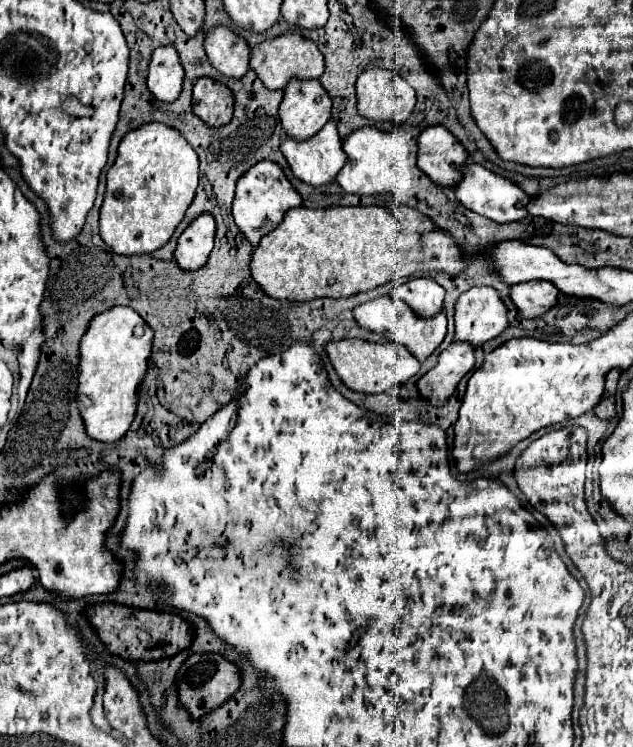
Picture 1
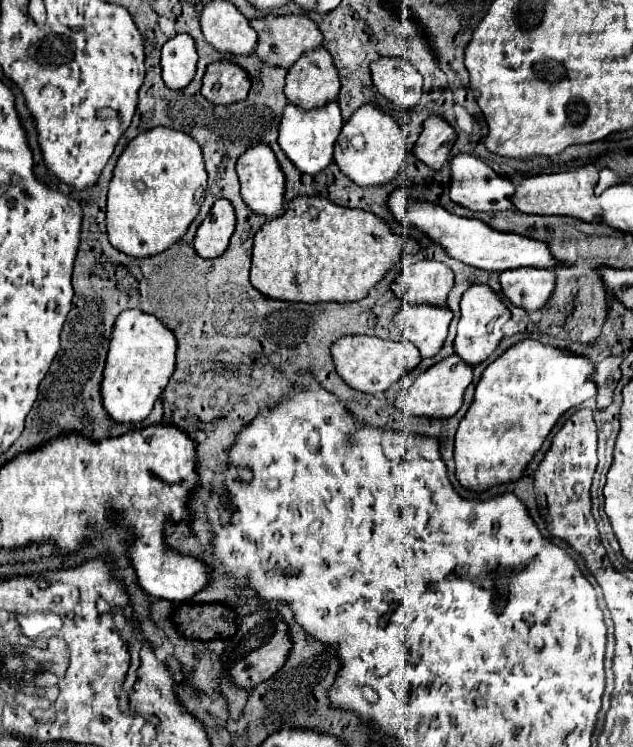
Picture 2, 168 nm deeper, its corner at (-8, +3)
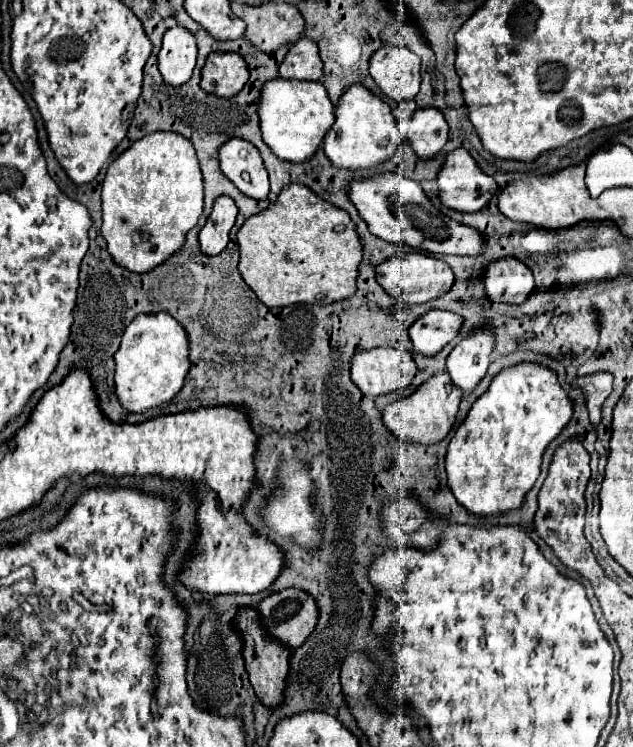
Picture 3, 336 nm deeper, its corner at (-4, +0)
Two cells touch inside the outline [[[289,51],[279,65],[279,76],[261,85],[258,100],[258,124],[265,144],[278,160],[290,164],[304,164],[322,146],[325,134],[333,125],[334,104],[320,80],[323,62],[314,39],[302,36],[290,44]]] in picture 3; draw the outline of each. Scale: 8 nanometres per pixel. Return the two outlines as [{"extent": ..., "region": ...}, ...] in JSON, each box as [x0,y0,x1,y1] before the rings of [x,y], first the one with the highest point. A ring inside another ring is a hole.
[{"extent":[278,36,323,81],"region":[[[302,36],[290,44],[278,73],[285,79],[318,81],[323,78],[323,62],[314,39]]]},{"extent":[257,76,334,164],"region":[[[280,76],[268,80],[261,85],[257,110],[263,141],[278,160],[304,164],[322,146],[325,134],[333,125],[333,108],[334,104],[321,82],[290,80]]]}]

